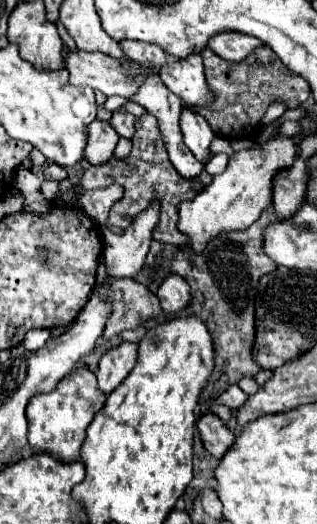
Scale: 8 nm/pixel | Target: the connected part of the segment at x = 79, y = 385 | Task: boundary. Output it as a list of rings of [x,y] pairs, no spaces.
[[[76,367],[68,373],[52,393],[34,395],[26,407],[28,419],[28,443],[34,453],[48,453],[58,461],[72,463],[80,455],[80,447],[86,437],[86,427],[94,415],[104,407],[106,395],[98,389],[96,375],[88,367]]]

